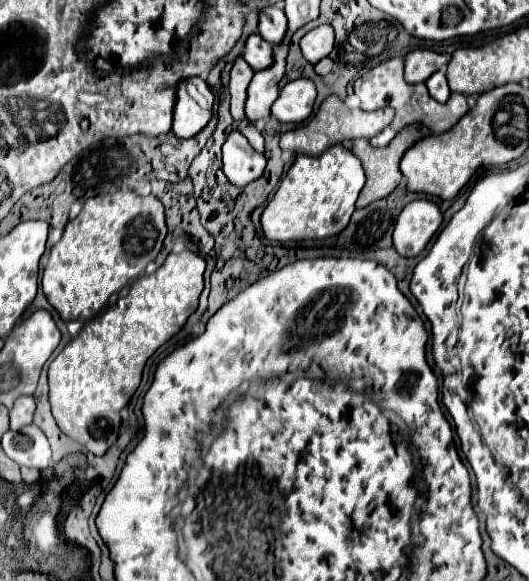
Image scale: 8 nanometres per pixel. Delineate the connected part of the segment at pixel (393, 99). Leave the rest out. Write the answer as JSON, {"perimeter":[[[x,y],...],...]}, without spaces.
{"perimeter":[[[399,57],[383,61],[377,67],[369,69],[365,75],[361,75],[355,81],[355,95],[361,99],[361,109],[365,109],[365,111],[381,109],[381,107],[387,107],[387,105],[391,105],[395,109],[395,119],[381,133],[377,133],[371,139],[373,147],[385,147],[403,127],[407,127],[411,123],[423,123],[433,133],[443,133],[443,131],[451,129],[469,109],[467,99],[461,93],[451,93],[447,103],[439,103],[429,95],[425,83],[419,83],[419,85],[405,83],[405,79],[403,79],[403,59],[399,59]]]}

